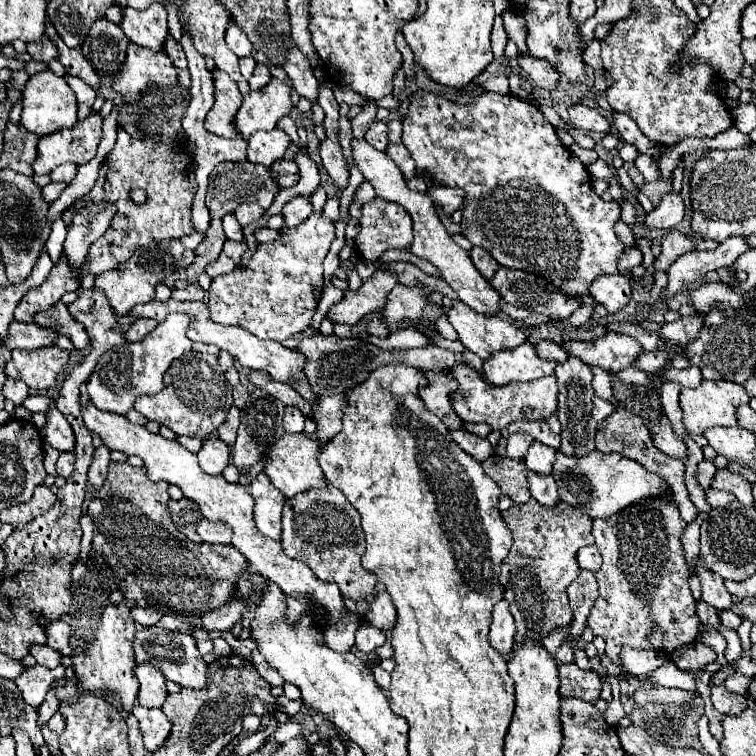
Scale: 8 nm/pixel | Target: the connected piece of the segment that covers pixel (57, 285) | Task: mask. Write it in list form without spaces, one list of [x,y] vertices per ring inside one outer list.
[[[60,256],[60,262],[50,270],[48,278],[44,280],[42,286],[30,290],[24,300],[20,300],[20,304],[14,310],[14,318],[20,322],[30,322],[32,316],[36,312],[42,312],[46,308],[50,308],[52,304],[56,304],[66,292],[74,292],[76,284],[80,280],[72,278],[70,274],[70,266],[66,256]]]

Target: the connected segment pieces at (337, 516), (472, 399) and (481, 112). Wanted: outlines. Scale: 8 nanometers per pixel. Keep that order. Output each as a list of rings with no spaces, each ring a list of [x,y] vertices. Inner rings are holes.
[[[302,492],[302,496],[286,500],[282,512],[282,548],[290,558],[308,564],[318,580],[338,584],[342,598],[354,602],[364,600],[378,582],[378,578],[360,564],[364,554],[360,514],[342,492]]]
[[[466,364],[456,366],[452,374],[456,374],[456,380],[460,382],[458,392],[454,394],[452,406],[456,414],[462,418],[462,422],[484,422],[492,426],[492,430],[504,430],[508,428],[510,422],[516,422],[516,420],[544,420],[546,422],[558,408],[556,376],[546,376],[546,378],[538,378],[530,382],[512,382],[506,386],[492,386],[484,382],[480,374]],[[522,408],[532,408],[532,412],[524,414]]]
[[[414,92],[408,96],[410,98],[410,106],[402,118],[404,122],[404,132],[402,132],[402,142],[408,148],[410,156],[416,162],[416,168],[420,170],[428,170],[428,174],[440,184],[440,186],[458,186],[462,190],[466,190],[466,200],[464,200],[464,214],[462,214],[462,222],[460,222],[460,234],[466,236],[474,246],[480,246],[484,250],[488,250],[498,262],[500,266],[506,268],[516,268],[516,270],[526,270],[532,274],[540,274],[544,278],[548,278],[552,284],[556,284],[558,288],[562,288],[564,292],[568,292],[570,296],[586,296],[588,292],[588,284],[592,284],[594,278],[598,278],[600,274],[616,274],[616,264],[620,254],[624,252],[624,246],[618,242],[612,226],[614,222],[620,218],[620,204],[610,200],[602,200],[590,184],[590,174],[584,168],[584,164],[568,150],[562,146],[562,142],[556,136],[554,126],[544,118],[544,114],[534,108],[532,104],[512,96],[512,94],[494,94],[494,92],[484,92],[476,98],[474,104],[454,104],[450,100],[430,92]]]

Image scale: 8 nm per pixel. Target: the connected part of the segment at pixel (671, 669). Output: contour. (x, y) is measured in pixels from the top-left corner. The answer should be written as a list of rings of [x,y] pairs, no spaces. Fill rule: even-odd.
[[[666,660],[664,666],[660,666],[658,670],[654,670],[652,676],[650,676],[650,680],[652,680],[656,686],[682,688],[682,690],[688,690],[688,692],[698,692],[696,682],[694,682],[694,676],[692,676],[690,672],[678,670],[672,660]]]

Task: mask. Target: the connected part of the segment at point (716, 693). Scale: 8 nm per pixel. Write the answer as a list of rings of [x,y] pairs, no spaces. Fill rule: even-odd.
[[[724,682],[720,684],[710,684],[712,690],[712,704],[718,712],[726,714],[726,716],[738,716],[740,712],[744,712],[746,708],[746,696],[742,694],[732,694],[726,690]]]

